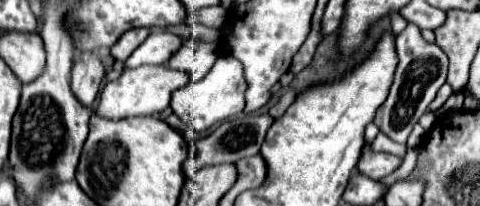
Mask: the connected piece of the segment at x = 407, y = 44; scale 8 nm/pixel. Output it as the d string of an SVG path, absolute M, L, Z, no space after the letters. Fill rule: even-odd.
M411 22L397 36L397 56L399 56L399 66L397 66L397 72L395 72L395 80L393 80L393 86L389 90L387 100L377 110L375 124L393 142L405 144L407 136L411 134L417 120L423 116L425 108L435 98L437 90L445 84L445 74L447 74L449 60L445 58L445 52L437 44L425 42L419 36L419 28ZM419 68L421 68L423 74L419 74Z

